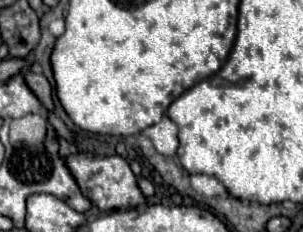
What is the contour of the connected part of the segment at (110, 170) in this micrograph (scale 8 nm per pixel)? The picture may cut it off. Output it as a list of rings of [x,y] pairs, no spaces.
[[[78,152],[78,154],[66,156],[64,162],[70,168],[70,174],[74,176],[82,194],[100,210],[104,210],[104,212],[126,210],[126,208],[136,208],[144,202],[144,196],[142,196],[140,188],[136,186],[136,178],[130,170],[130,164],[122,156],[114,154],[114,156],[106,156],[106,158],[92,158],[86,152]]]

